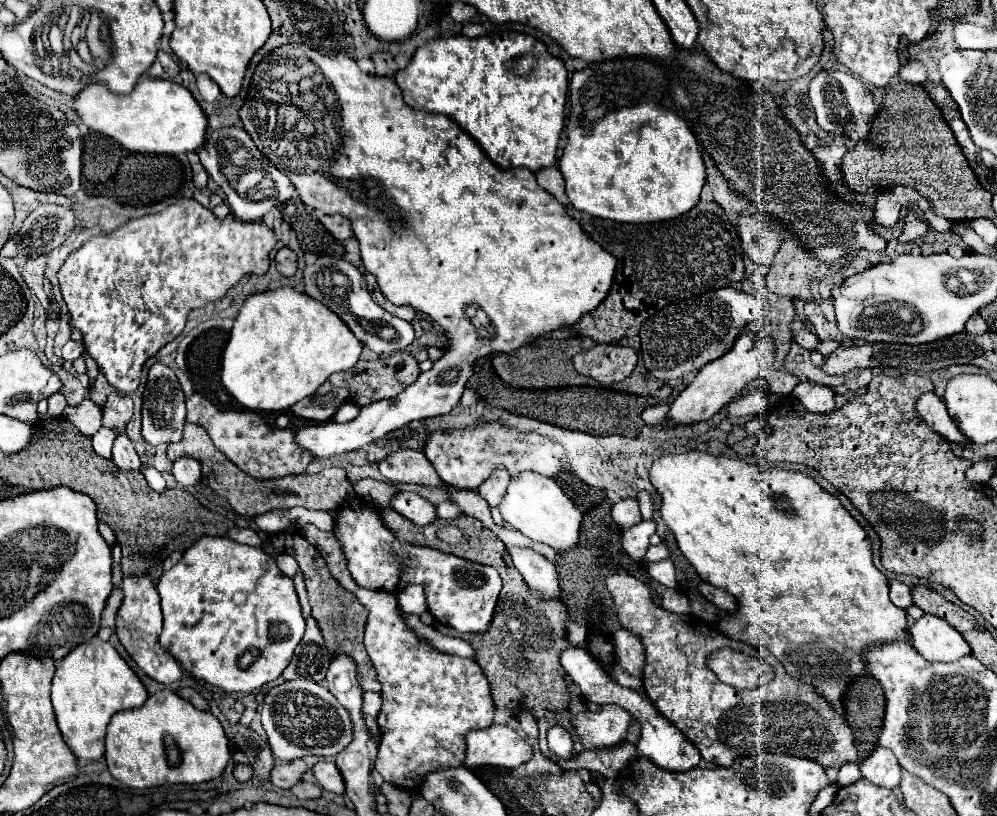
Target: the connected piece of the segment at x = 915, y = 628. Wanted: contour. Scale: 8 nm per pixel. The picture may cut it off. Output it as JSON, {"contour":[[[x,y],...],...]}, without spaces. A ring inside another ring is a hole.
{"contour":[[[923,614],[909,628],[909,634],[915,650],[931,662],[955,662],[965,654],[971,654],[971,648],[963,636],[943,618],[933,614]]]}

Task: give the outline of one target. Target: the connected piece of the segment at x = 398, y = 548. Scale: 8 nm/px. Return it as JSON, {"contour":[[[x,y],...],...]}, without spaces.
{"contour":[[[361,496],[345,500],[337,508],[333,536],[339,542],[347,560],[347,570],[355,584],[367,590],[401,592],[407,586],[419,584],[425,588],[425,598],[433,618],[459,632],[485,632],[491,622],[493,608],[501,590],[501,578],[495,568],[443,554],[427,546],[405,544],[383,524],[379,508]]]}

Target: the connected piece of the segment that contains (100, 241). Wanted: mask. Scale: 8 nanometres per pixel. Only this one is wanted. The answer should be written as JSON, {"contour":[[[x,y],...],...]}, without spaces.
{"contour":[[[181,198],[163,212],[127,220],[111,234],[93,236],[79,250],[71,252],[59,270],[59,286],[69,308],[69,326],[81,330],[85,352],[93,356],[99,372],[121,394],[139,386],[141,368],[185,328],[187,314],[227,294],[243,276],[265,274],[269,252],[275,248],[275,234],[263,222],[243,222],[235,216],[219,220],[197,200]]]}

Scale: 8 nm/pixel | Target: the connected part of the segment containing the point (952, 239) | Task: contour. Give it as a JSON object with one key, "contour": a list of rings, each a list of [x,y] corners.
{"contour":[[[929,228],[927,230],[927,240],[931,240],[933,238],[933,250],[923,250],[923,254],[939,254],[939,252],[945,252],[951,244],[959,244],[959,246],[963,246],[965,250],[967,250],[967,246],[963,244],[963,240],[961,240],[961,236],[959,234],[955,234],[955,232],[935,232],[933,228]]]}

